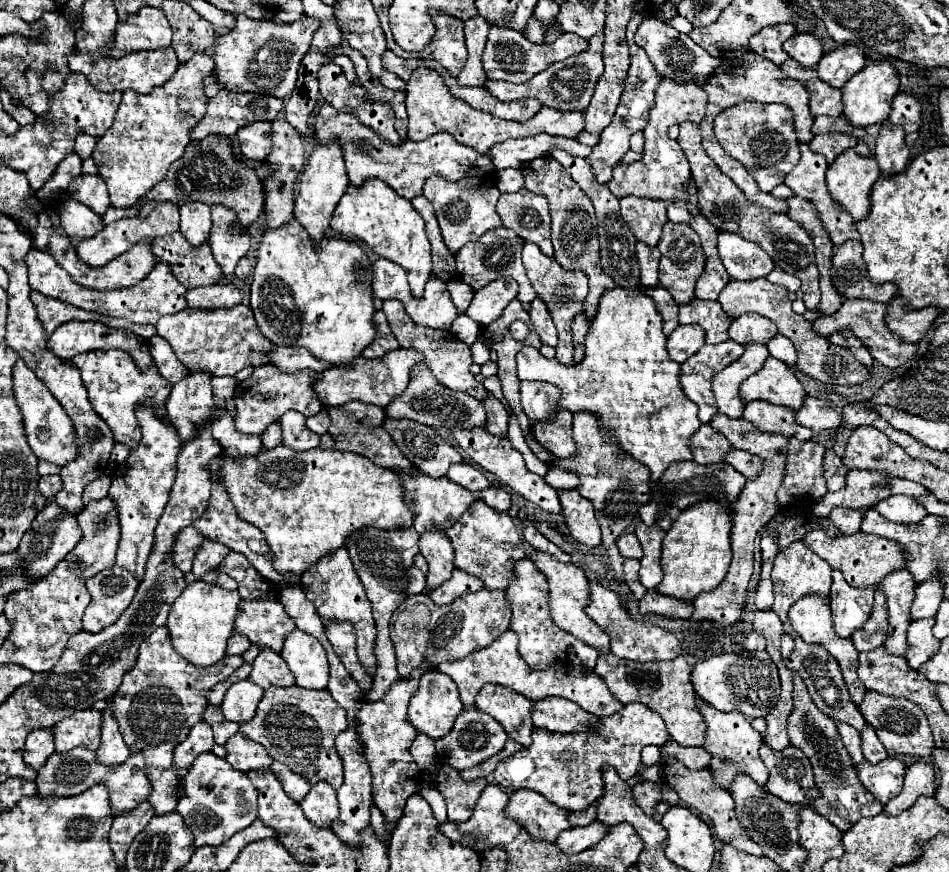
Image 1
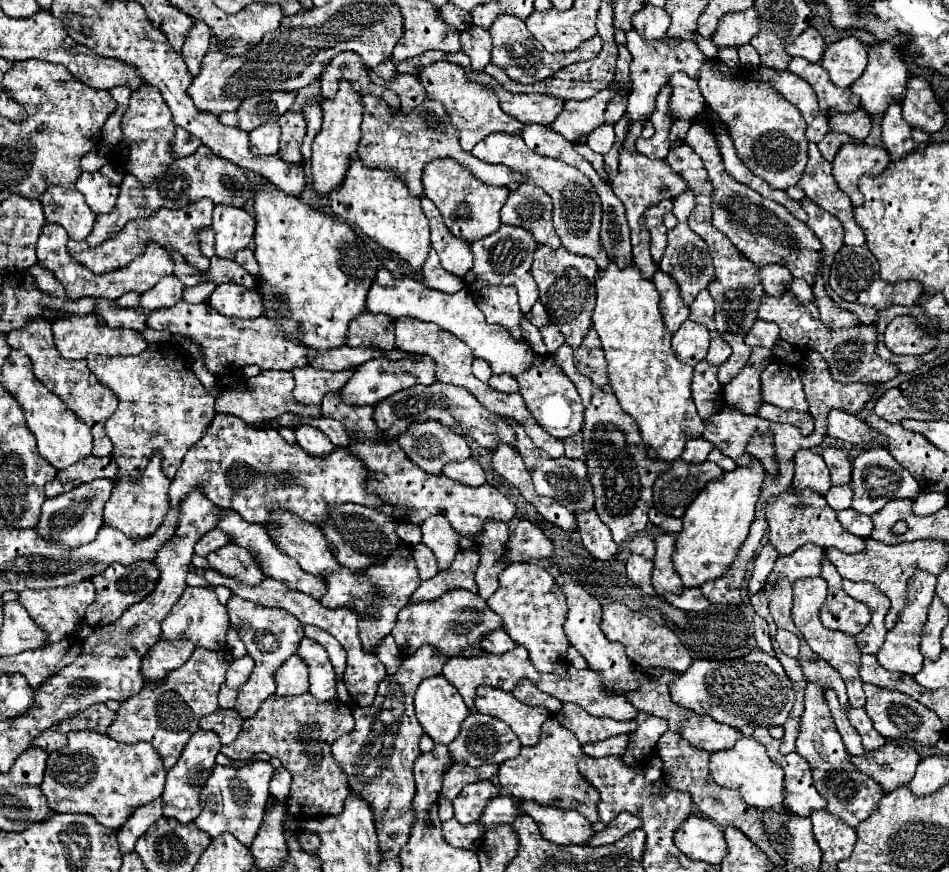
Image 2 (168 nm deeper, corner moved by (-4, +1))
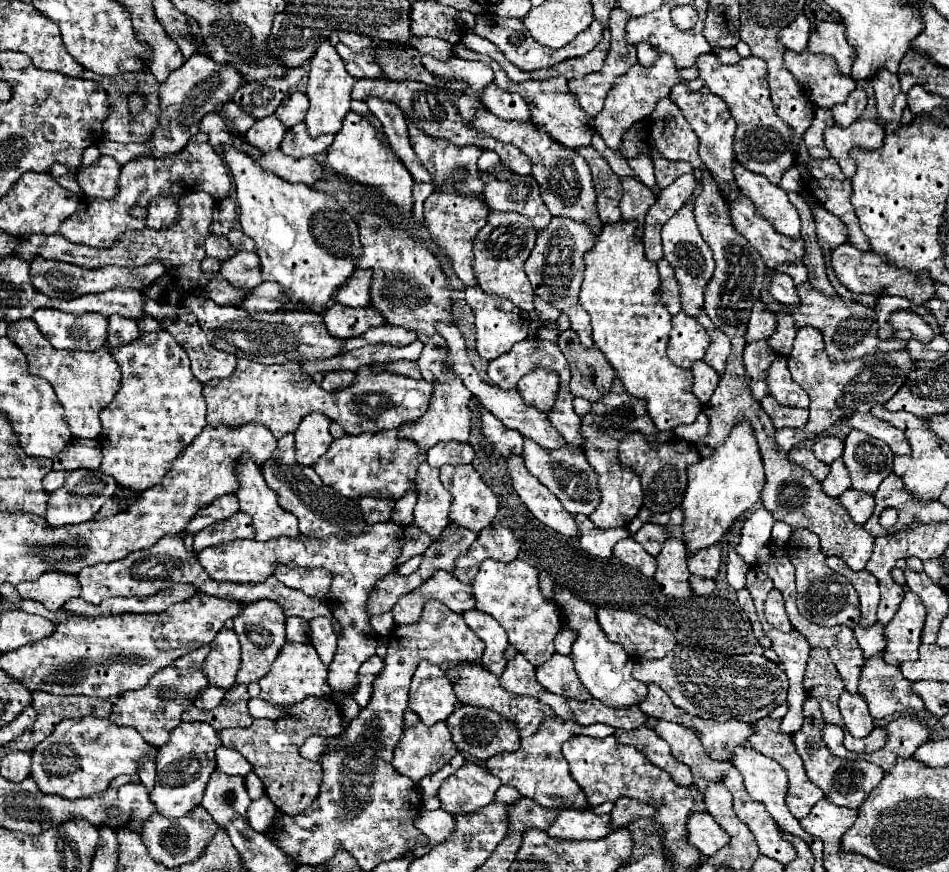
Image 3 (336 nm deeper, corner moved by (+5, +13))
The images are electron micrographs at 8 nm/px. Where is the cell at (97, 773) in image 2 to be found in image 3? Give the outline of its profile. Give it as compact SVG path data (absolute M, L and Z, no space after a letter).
M64 719L56 725L56 731L48 739L44 739L44 743L38 743L36 749L32 751L30 777L46 795L60 795L72 801L104 793L110 787L110 781L118 775L138 775L140 759L142 757L156 759L156 755L158 749L150 747L150 743L146 743L132 727L118 727L108 719Z

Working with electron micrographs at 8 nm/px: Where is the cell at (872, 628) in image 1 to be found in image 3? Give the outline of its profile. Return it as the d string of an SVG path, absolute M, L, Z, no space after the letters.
M828 557L826 565L832 571L844 575L854 585L860 597L860 627L872 627L876 623L876 609L880 601L880 587L876 583L876 577L872 577L872 573L868 571L852 571L840 557Z

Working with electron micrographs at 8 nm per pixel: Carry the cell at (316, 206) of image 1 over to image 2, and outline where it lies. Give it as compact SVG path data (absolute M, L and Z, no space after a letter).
M339 81L339 89L333 99L321 99L321 111L323 111L323 127L319 135L313 141L313 157L311 157L311 169L313 169L313 189L317 193L329 195L335 187L341 185L347 165L349 165L349 153L357 151L359 139L361 139L361 115L363 115L363 97L353 89L349 81Z

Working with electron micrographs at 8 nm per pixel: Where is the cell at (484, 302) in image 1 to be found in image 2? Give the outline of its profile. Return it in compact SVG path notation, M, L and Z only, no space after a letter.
M483 287L473 293L473 301L483 311L487 323L495 323L505 327L513 339L525 341L521 333L523 313L517 303L517 291L513 287Z

